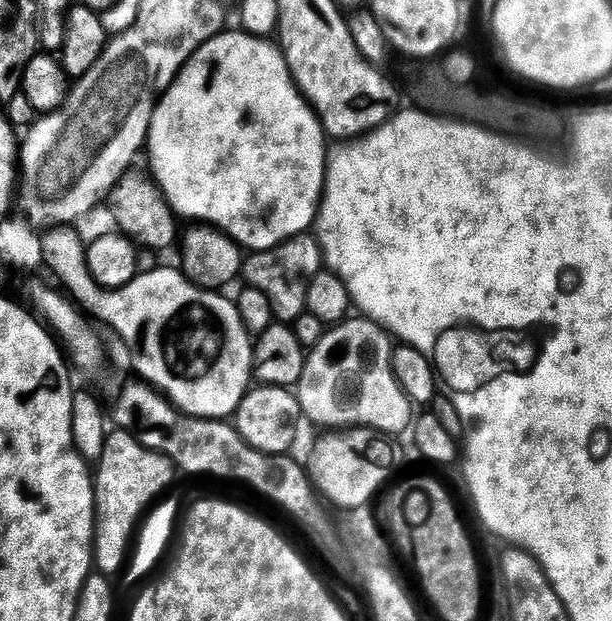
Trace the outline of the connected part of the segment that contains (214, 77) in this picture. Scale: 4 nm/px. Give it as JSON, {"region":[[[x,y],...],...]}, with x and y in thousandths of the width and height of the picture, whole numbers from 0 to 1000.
{"region":[[[366,48],[348,63],[340,64],[309,93],[309,100],[294,110],[281,137],[260,156],[253,169],[253,182],[247,192],[247,208],[240,217],[243,245],[247,238],[247,267],[253,293],[266,304],[273,324],[288,349],[307,348],[312,357],[337,357],[340,362],[363,369],[369,374],[392,401],[410,406],[431,406],[451,399],[467,386],[482,380],[493,380],[510,366],[502,356],[502,261],[521,261],[525,280],[534,280],[538,256],[538,225],[531,217],[528,198],[516,185],[516,177],[503,166],[500,155],[490,148],[475,116],[474,106],[454,69],[428,58],[412,58],[395,48]]]}

